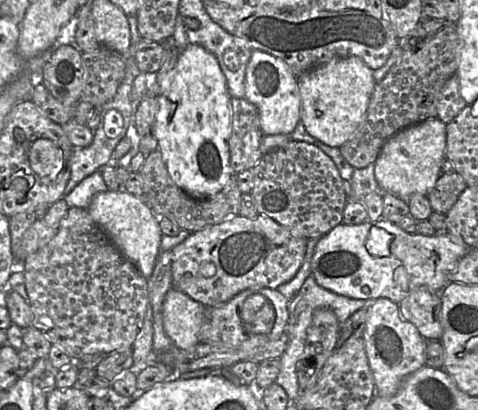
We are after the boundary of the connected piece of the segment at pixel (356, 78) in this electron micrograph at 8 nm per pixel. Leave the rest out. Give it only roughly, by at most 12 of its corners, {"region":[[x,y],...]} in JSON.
{"region":[[360,57],[296,77],[301,123],[341,147],[362,128],[376,81]]}

